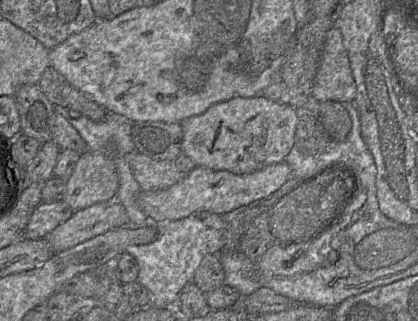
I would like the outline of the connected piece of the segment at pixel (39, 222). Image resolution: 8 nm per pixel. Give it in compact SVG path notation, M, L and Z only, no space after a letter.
M62 200L41 202L32 212L22 237L31 240L45 238L73 213L74 210Z

